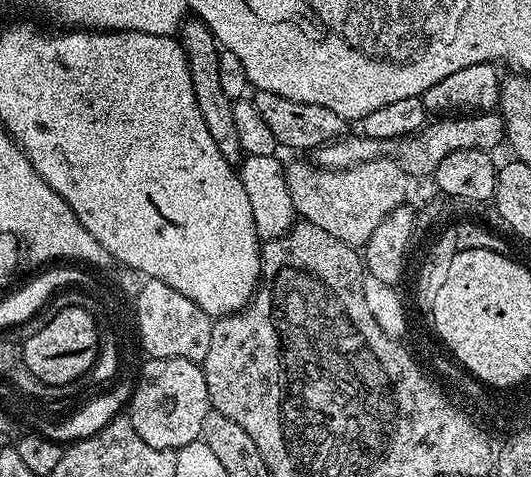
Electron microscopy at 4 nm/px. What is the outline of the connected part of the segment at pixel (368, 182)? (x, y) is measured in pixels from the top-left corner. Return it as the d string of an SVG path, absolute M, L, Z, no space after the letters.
M381 157L345 170L326 170L324 166L317 166L311 160L291 162L287 166L287 179L285 179L289 200L302 221L317 224L317 228L329 232L329 236L336 236L347 246L356 248L361 248L368 242L374 229L393 208L406 203L409 184L411 184L410 177L404 172L403 167L396 159L390 157Z

